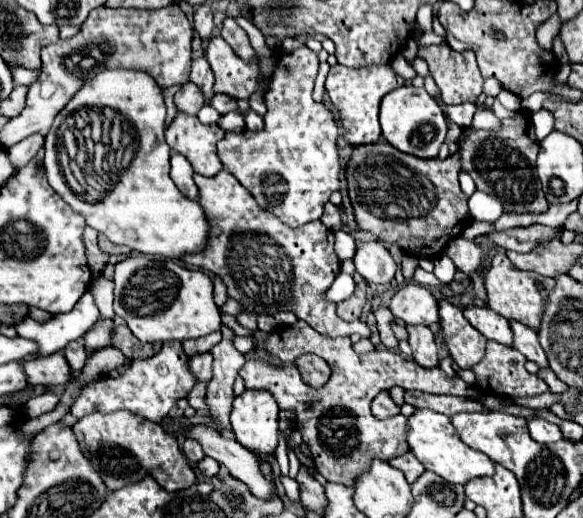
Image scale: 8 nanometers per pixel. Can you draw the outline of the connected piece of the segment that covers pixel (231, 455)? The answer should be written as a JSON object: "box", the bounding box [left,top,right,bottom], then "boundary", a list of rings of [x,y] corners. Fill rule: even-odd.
{"box":[179,424,273,498],"boundary":[[[197,424],[197,428],[189,428],[189,432],[179,430],[179,434],[197,440],[207,456],[221,462],[221,466],[225,466],[241,482],[249,484],[255,496],[259,498],[271,496],[273,488],[259,472],[257,456],[245,446],[241,446],[235,438],[223,436],[221,432],[213,432],[213,428],[205,428],[205,424]]]}

